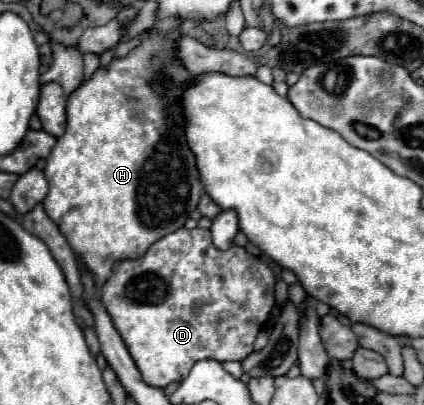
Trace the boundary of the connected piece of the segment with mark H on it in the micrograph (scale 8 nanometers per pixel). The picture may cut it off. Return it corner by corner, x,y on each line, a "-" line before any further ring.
177,17
157,21
151,31
139,35
139,49
133,49
123,59
113,59
107,69
97,69
89,81
71,93
67,99
65,135
57,139
55,149
47,157
43,171
49,181
49,193
43,199
45,213
55,221
77,261
93,275
99,289
111,277
113,263
141,259
155,241
183,227
203,195
195,157
185,143
181,93
193,75
175,59
177,25

